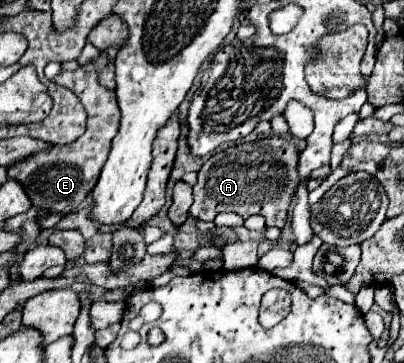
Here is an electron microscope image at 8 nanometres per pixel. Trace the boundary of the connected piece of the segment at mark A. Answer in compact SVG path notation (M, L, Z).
M285 137L257 139L253 143L241 143L215 153L199 171L199 179L193 187L195 201L189 215L201 221L213 221L215 215L223 211L233 211L243 219L249 215L263 215L267 227L281 229L287 221L287 209L291 205L295 185L299 183L297 157L299 149L295 147L295 141Z

